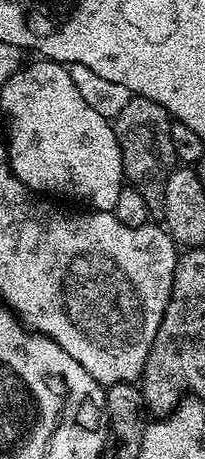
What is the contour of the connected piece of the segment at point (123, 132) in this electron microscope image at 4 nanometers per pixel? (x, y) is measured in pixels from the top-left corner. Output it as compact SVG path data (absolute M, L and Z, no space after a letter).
M131 95L128 106L120 110L120 114L114 117L112 123L116 138L120 142L125 183L134 188L140 198L144 198L151 217L165 217L164 190L168 190L168 178L178 164L176 150L172 150L172 117L166 113L164 105L143 96Z

